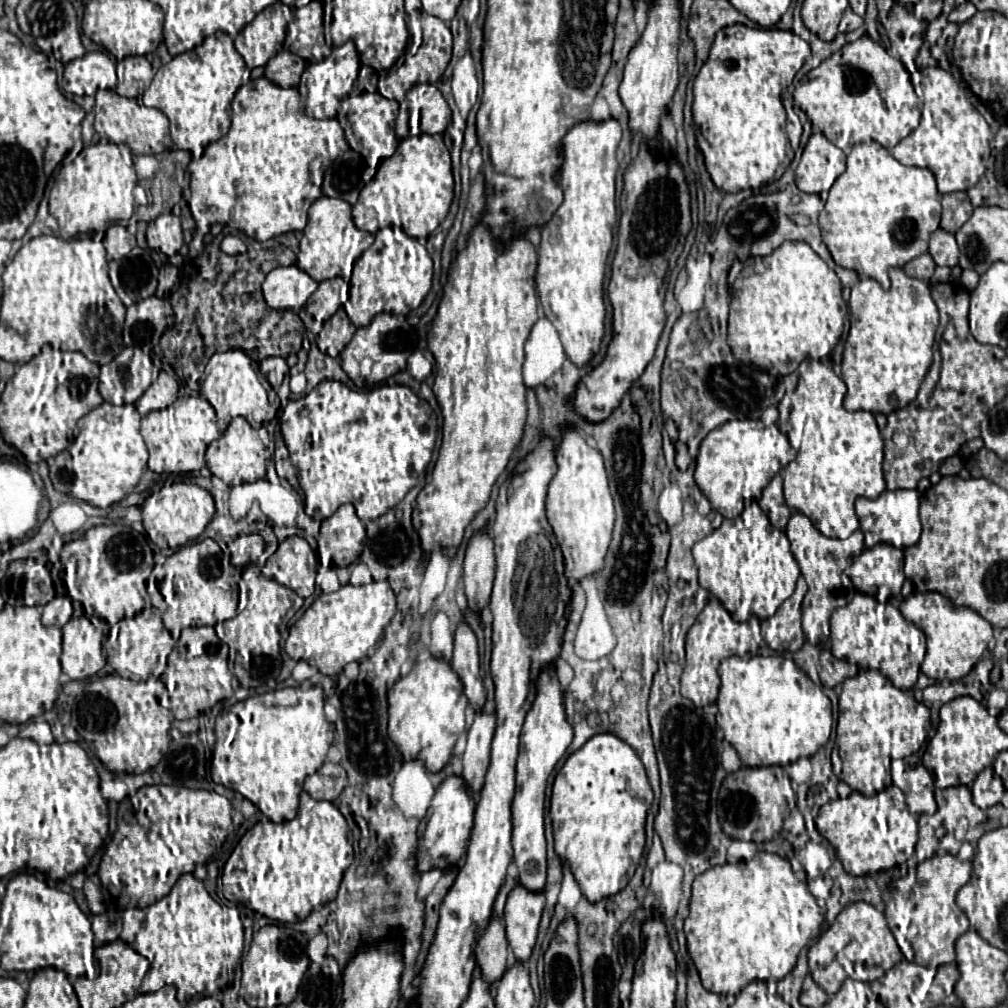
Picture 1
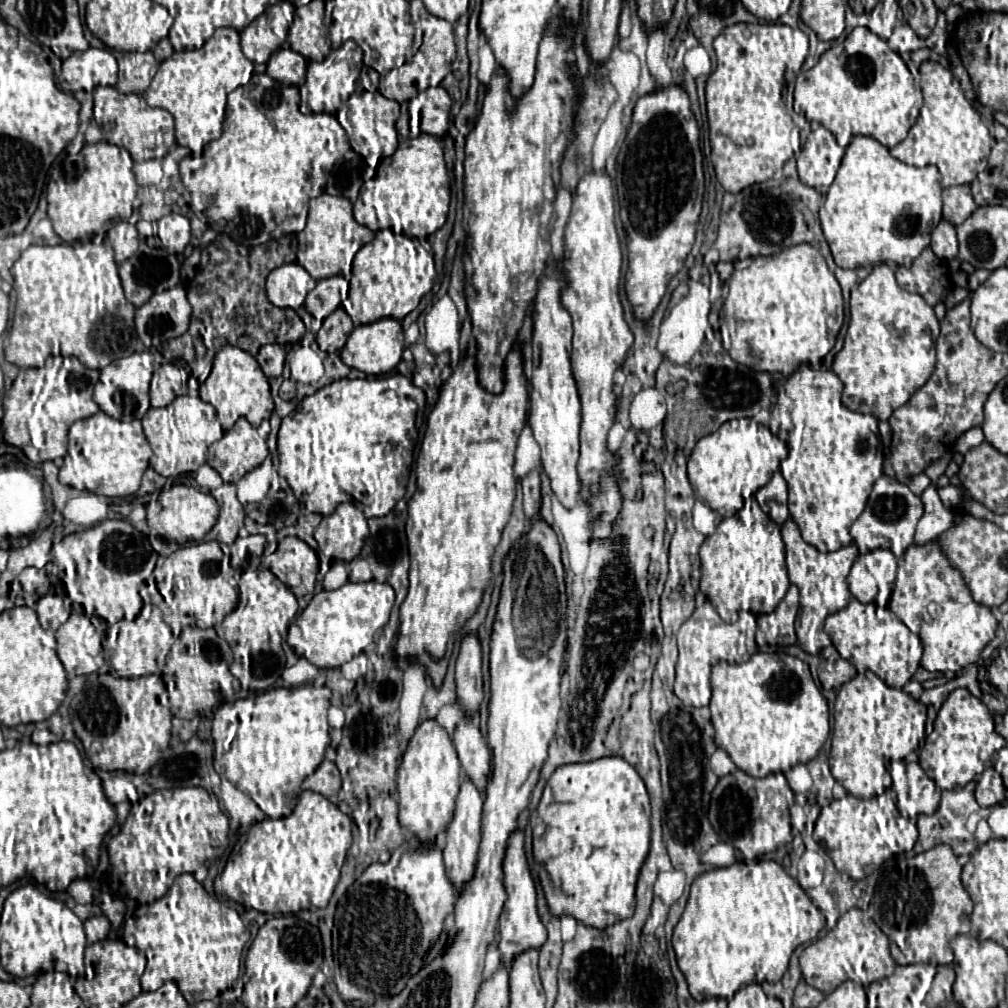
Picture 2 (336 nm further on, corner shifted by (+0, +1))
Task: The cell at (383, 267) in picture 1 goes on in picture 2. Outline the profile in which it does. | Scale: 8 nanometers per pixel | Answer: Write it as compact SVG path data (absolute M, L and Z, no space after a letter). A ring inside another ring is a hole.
M378 230L374 240L362 246L353 259L348 298L356 310L349 312L354 326L370 324L378 318L402 320L418 308L420 298L430 292L434 276L433 254L424 250L417 238L402 236L402 240L398 240L392 230Z

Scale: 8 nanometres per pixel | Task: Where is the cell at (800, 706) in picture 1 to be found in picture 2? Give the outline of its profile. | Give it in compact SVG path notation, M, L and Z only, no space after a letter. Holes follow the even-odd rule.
M784 652L778 654L754 654L744 664L728 664L718 662L711 671L712 696L710 712L712 724L716 728L714 742L718 748L726 750L732 762L750 776L764 778L772 772L788 772L796 764L806 764L808 760L816 758L824 742L830 734L830 712L828 702L814 684L808 664L802 664L798 658L788 656Z

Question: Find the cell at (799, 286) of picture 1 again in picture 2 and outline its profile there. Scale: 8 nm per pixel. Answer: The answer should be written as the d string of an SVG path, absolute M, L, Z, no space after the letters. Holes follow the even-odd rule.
M796 244L774 256L758 256L744 270L730 278L730 292L722 306L720 334L722 345L738 364L762 372L780 372L790 376L800 364L820 368L823 358L832 350L844 322L844 300L840 284L830 272L824 256L810 244Z

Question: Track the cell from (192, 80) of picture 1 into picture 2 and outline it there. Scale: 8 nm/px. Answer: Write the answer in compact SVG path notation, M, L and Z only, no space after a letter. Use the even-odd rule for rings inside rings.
M218 28L212 38L204 44L200 50L192 52L174 52L168 60L164 60L150 84L150 88L144 92L144 98L150 106L158 106L168 110L176 120L176 142L180 146L186 146L192 150L194 156L202 154L202 148L220 138L222 134L222 122L224 122L224 108L226 108L226 96L250 82L254 73L254 64L242 54L240 50L240 36L234 28Z

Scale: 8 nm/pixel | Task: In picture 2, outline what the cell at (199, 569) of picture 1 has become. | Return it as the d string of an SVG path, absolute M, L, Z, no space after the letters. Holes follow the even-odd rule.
M216 540L210 542L198 542L192 546L182 546L174 554L165 557L160 567L154 569L150 578L139 591L143 600L143 607L139 613L148 614L152 606L158 608L162 614L162 624L166 622L170 626L170 632L174 636L174 642L180 635L182 628L186 626L198 626L198 628L214 627L223 621L226 614L230 614L238 604L238 586L232 576L222 572L222 548ZM165 577L172 579L172 594L176 598L176 613L166 605L158 591L157 582Z

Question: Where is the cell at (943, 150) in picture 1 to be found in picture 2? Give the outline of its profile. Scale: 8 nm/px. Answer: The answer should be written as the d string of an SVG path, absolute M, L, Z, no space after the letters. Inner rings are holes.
M902 53L901 57L924 94L924 104L916 124L908 132L908 138L890 148L890 154L912 166L938 166L944 188L970 184L986 169L986 158L992 148L992 136L988 128L982 124L976 108L966 100L958 80L948 68L938 62L924 62L916 67L910 53Z

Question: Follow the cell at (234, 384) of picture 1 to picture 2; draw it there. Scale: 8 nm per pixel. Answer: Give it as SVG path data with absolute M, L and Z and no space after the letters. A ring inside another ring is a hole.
M224 346L214 356L212 372L206 378L206 382L200 386L200 398L216 408L218 420L224 430L230 430L240 416L244 416L254 428L258 428L260 422L270 418L274 410L274 402L270 396L270 384L264 372L260 370L256 358L236 346Z

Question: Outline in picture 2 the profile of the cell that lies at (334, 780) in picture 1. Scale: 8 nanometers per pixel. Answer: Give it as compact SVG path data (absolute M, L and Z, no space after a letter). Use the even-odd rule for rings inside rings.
M324 760L314 774L310 774L304 782L302 782L302 790L314 790L326 798L334 796L340 790L340 772L336 768L334 762Z

